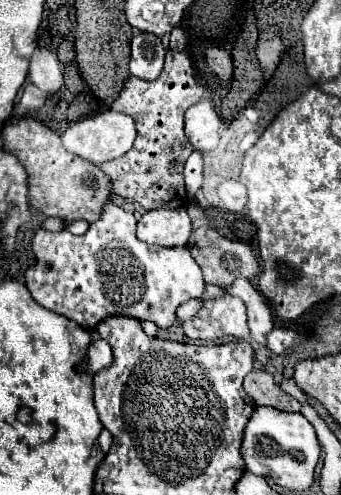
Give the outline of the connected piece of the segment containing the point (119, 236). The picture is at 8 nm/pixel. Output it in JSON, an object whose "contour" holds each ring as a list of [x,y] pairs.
{"contour":[[[108,204],[102,212],[102,218],[86,230],[82,236],[74,236],[68,230],[60,232],[44,232],[42,228],[36,232],[32,250],[38,258],[38,264],[28,270],[26,286],[32,294],[32,298],[42,304],[44,308],[62,314],[82,328],[94,328],[98,322],[102,322],[106,316],[132,316],[136,320],[150,320],[158,328],[170,328],[172,320],[176,320],[176,308],[190,300],[198,298],[204,292],[204,280],[202,270],[192,260],[190,250],[186,246],[182,248],[160,248],[160,246],[148,246],[136,238],[136,218],[132,212],[126,212],[124,208],[116,204]]]}

